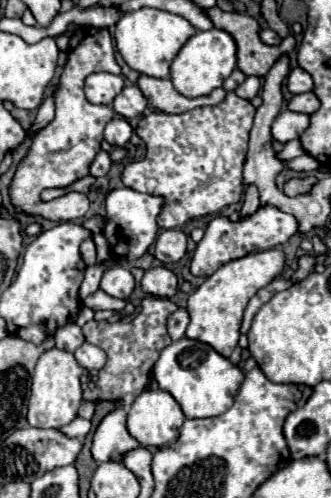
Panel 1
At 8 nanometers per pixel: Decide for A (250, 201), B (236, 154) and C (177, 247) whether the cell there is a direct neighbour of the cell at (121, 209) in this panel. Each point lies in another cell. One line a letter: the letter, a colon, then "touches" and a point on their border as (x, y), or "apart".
A: apart
B: touches (148, 194)
C: touches (156, 236)

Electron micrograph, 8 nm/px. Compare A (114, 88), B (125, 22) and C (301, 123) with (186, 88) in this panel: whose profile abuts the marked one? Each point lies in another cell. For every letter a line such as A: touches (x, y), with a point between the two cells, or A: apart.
A: apart
B: touches (179, 50)
C: apart

